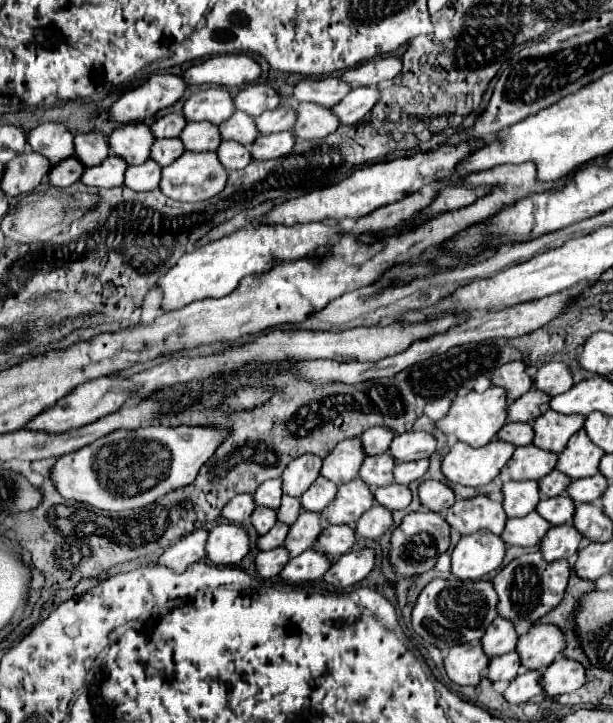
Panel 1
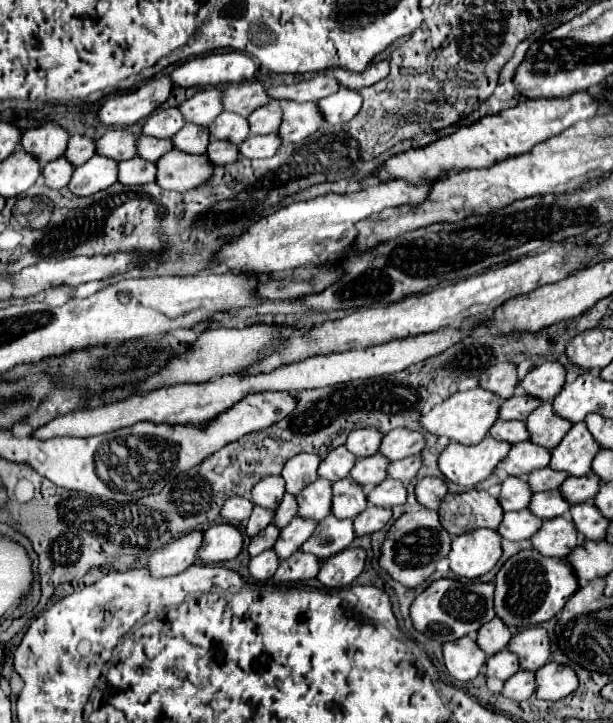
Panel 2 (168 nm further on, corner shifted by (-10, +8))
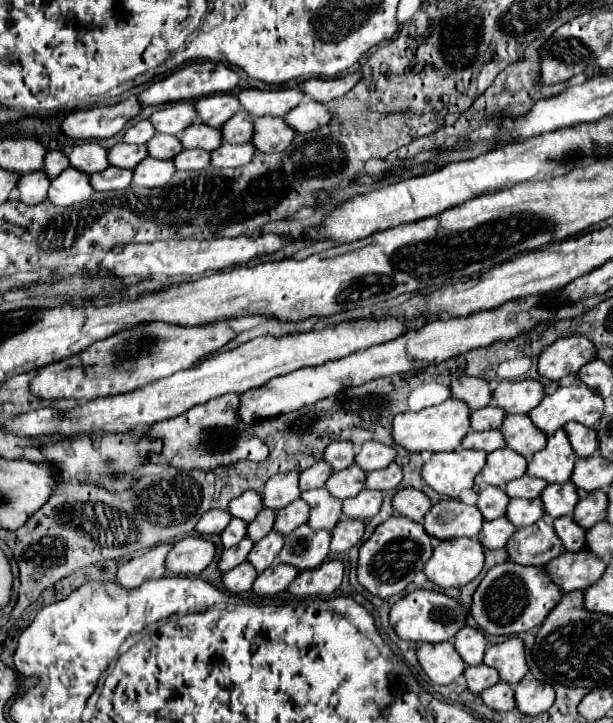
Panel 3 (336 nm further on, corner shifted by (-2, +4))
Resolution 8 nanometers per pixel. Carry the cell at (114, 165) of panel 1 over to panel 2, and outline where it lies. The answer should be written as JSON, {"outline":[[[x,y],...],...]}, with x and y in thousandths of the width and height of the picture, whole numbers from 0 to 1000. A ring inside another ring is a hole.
{"outline":[[[150,216],[140,227],[127,230],[114,246],[114,266],[121,271],[150,271],[192,252],[192,227],[170,221],[170,216]]]}

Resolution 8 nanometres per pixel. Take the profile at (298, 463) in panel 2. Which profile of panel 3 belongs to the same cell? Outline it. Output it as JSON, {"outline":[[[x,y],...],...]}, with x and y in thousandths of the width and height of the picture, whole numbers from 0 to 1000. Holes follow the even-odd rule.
{"outline":[[[483,650],[444,658],[427,678],[431,700],[444,703],[444,705],[457,705],[457,703],[470,700],[473,694],[480,694],[483,689],[489,689],[486,661],[489,661],[489,653],[483,653]]]}

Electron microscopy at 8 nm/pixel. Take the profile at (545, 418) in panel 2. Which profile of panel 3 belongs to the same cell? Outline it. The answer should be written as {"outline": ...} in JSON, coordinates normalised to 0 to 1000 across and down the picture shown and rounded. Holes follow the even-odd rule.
{"outline":[[[829,573],[819,586],[819,600],[825,606],[825,617],[852,628],[858,636],[865,636],[871,625],[881,625],[881,620],[887,620],[887,614],[894,611],[894,603],[868,586],[861,573]]]}

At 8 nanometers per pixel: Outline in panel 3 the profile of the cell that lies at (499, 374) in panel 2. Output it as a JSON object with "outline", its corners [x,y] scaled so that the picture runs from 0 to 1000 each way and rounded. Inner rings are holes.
{"outline":[[[750,520],[737,528],[737,550],[757,553],[767,567],[780,567],[799,559],[803,553],[803,537],[796,526],[777,523],[777,520]]]}

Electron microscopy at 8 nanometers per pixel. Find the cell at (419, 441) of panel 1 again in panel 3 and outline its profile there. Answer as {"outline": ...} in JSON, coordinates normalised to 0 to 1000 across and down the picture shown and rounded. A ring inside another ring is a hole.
{"outline":[[[604,609],[604,611],[594,611],[591,620],[584,622],[581,642],[587,647],[594,647],[594,653],[607,653],[607,650],[620,650],[620,647],[639,642],[643,633],[646,633],[646,620]]]}

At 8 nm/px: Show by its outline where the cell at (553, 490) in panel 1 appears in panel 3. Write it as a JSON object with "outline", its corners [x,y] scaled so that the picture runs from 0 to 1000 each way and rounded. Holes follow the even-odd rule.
{"outline":[[[861,656],[835,664],[829,672],[825,672],[825,683],[832,689],[878,689],[881,680],[891,675],[894,667],[881,664],[881,661],[868,661]]]}

